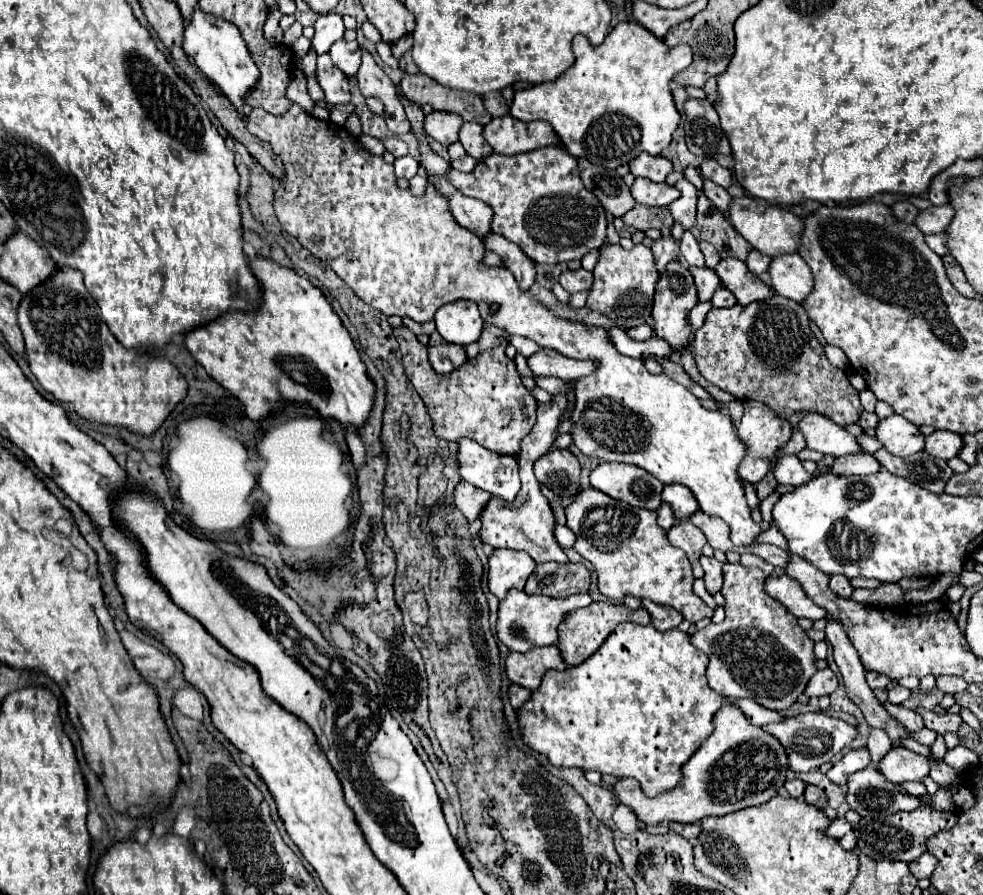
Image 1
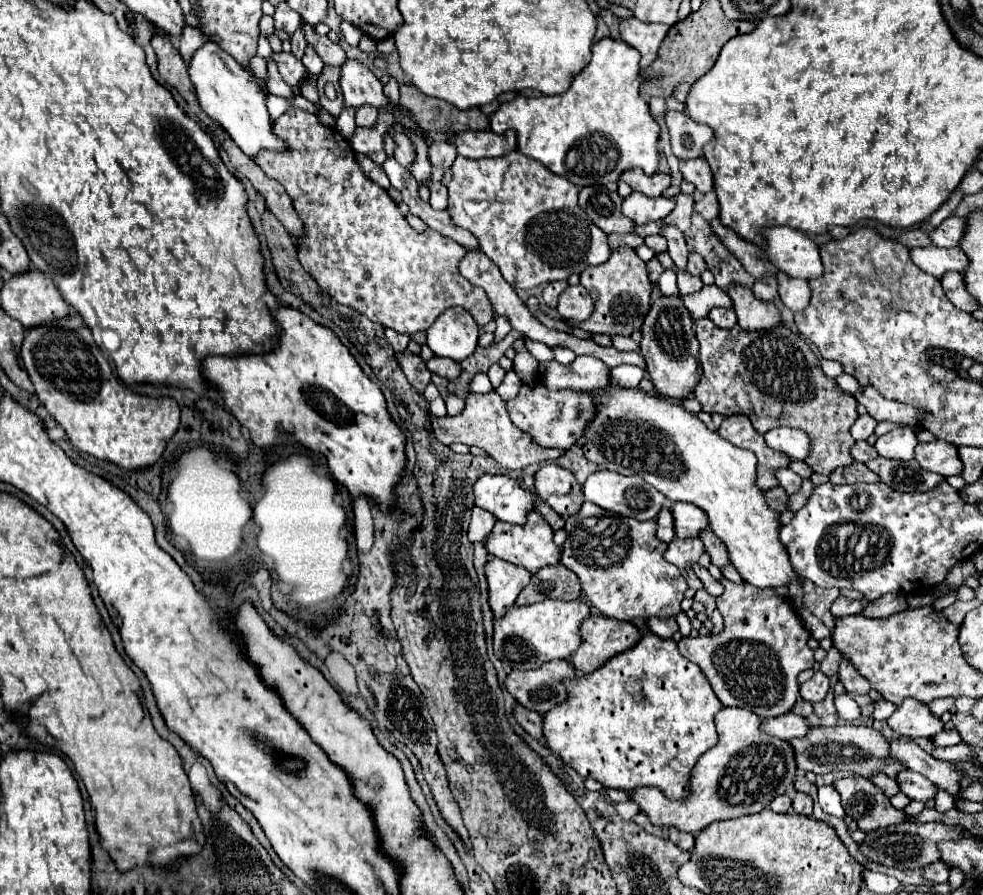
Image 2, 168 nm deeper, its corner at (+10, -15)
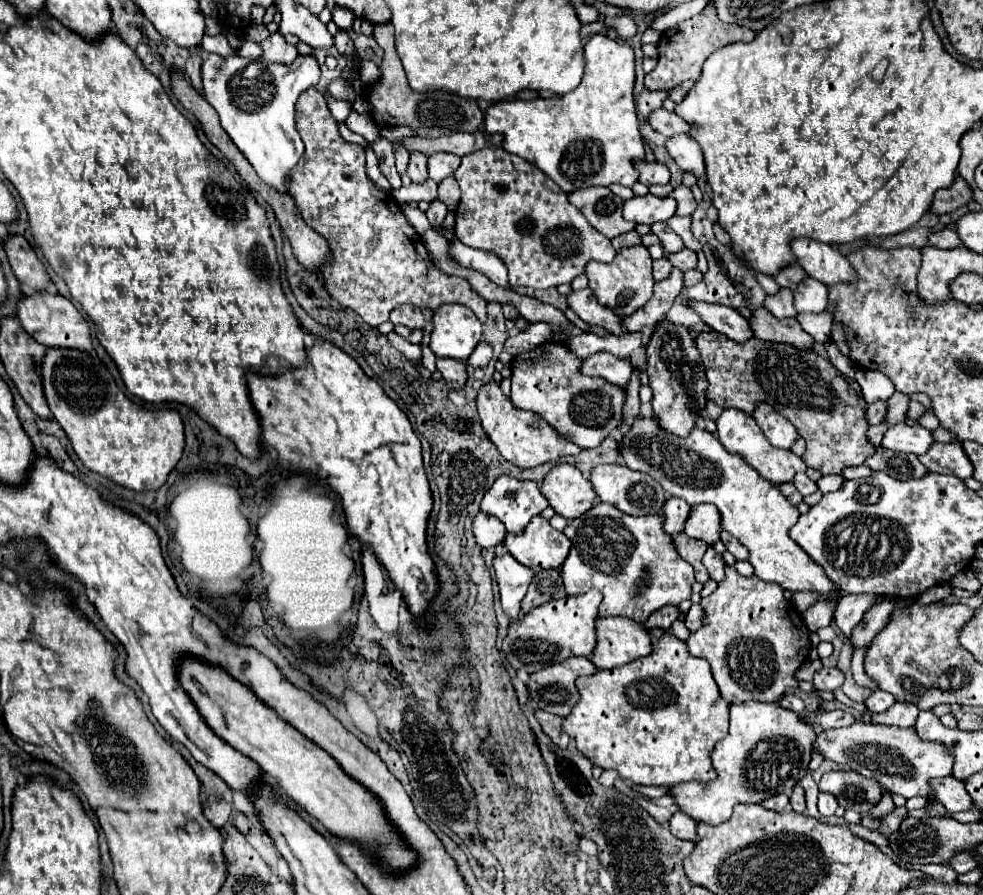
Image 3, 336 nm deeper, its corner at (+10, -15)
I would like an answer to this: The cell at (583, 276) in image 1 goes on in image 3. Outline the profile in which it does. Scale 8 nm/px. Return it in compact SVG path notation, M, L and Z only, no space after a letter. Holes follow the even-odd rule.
M589 287L581 291L573 291L567 295L567 305L587 323L587 325L599 325L615 335L623 335L625 329L621 327L621 317L617 317L611 309L601 307Z

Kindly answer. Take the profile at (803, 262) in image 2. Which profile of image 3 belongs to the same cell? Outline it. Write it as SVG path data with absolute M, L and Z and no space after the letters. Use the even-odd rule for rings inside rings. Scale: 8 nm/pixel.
M791 239L791 251L795 255L797 265L813 279L833 285L833 283L849 283L855 279L855 271L849 261L831 245L819 243L813 239Z

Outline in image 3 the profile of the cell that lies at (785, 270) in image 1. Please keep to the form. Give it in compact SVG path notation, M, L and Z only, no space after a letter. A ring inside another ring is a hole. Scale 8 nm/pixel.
M805 277L793 291L793 305L797 313L821 313L827 307L827 285Z

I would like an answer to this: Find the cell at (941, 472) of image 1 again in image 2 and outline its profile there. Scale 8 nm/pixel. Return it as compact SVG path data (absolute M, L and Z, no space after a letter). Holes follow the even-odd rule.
M875 457L865 463L871 471L875 471L881 481L897 491L929 491L943 481L941 475L929 473L919 467L915 459L911 461L893 461Z

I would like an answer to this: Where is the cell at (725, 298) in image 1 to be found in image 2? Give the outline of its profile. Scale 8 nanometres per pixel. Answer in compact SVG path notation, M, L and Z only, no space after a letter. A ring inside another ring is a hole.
M715 307L715 309L709 311L707 317L709 317L717 327L721 327L721 329L731 329L731 327L737 325L737 315L735 315L733 309Z

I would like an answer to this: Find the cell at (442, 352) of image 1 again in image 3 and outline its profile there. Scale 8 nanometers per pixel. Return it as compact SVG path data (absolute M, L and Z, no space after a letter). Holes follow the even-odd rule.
M437 357L437 371L443 375L445 383L451 389L461 389L465 385L467 373L465 373L465 363L457 361L457 359L441 359Z

